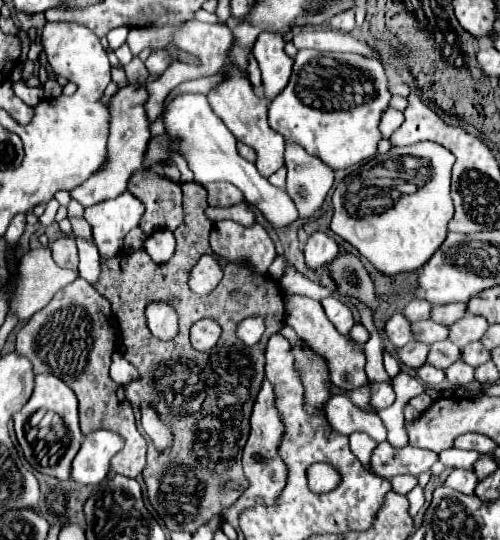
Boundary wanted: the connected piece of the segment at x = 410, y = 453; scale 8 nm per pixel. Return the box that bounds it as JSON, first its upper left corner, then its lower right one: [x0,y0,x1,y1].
[370,443,438,479]

